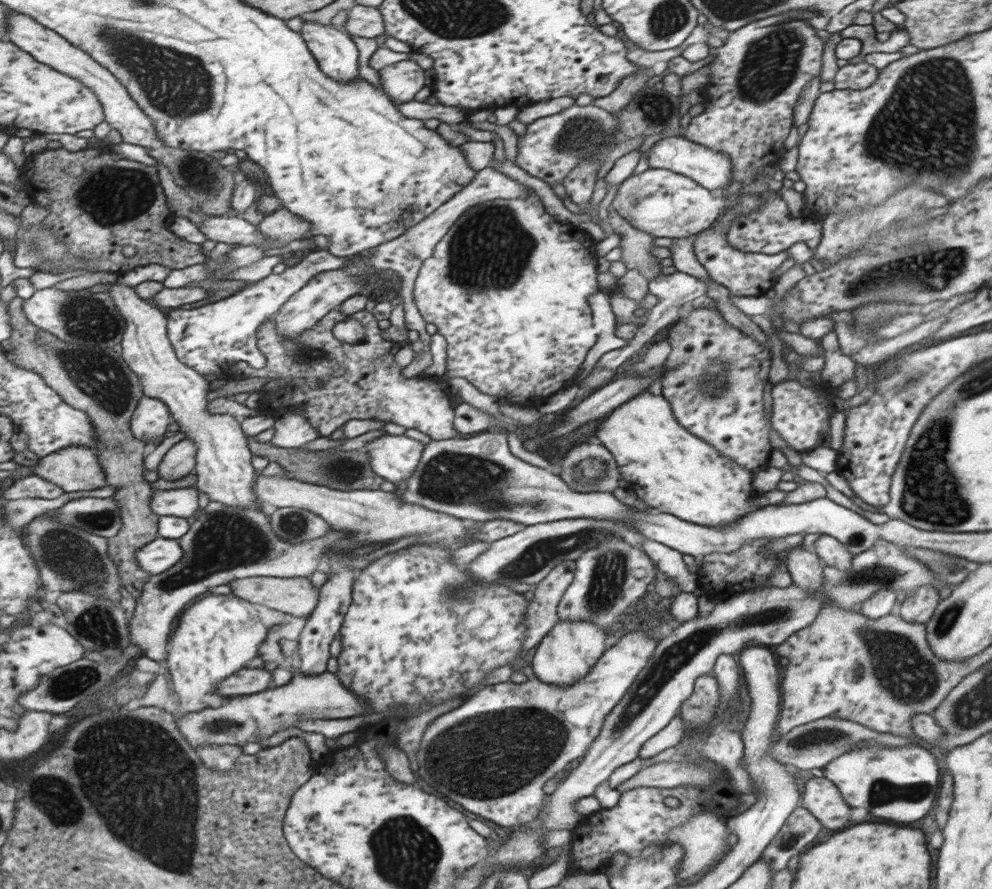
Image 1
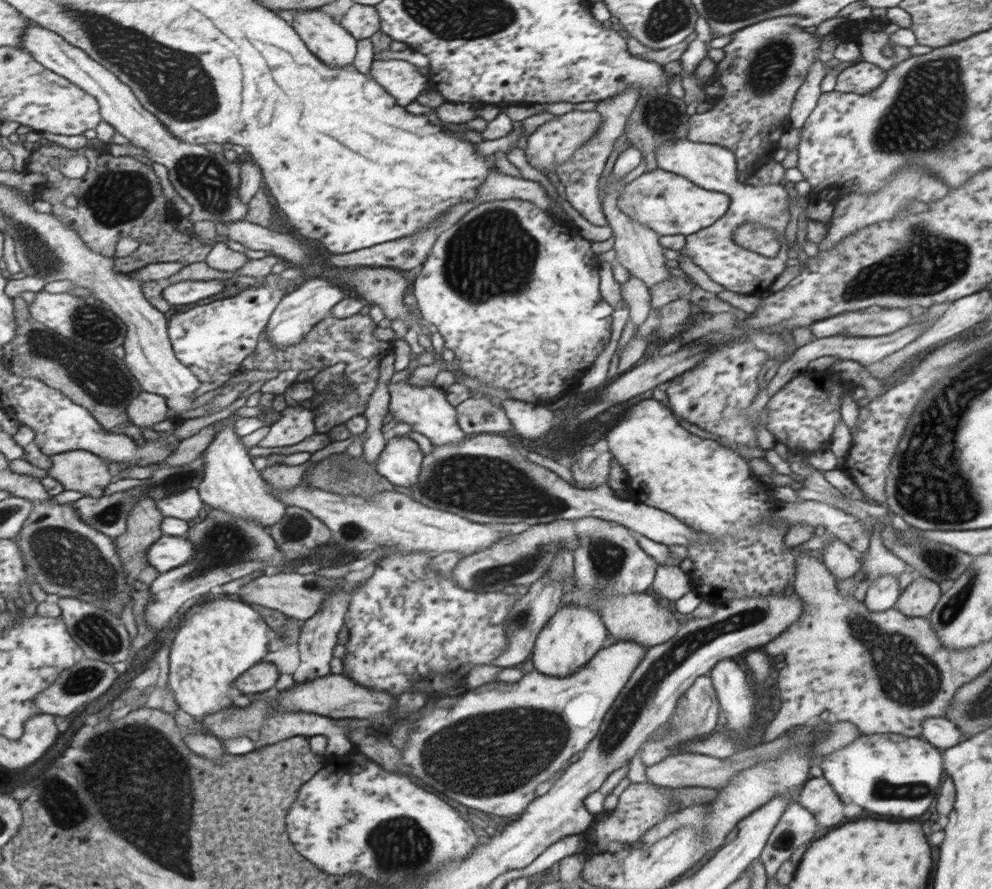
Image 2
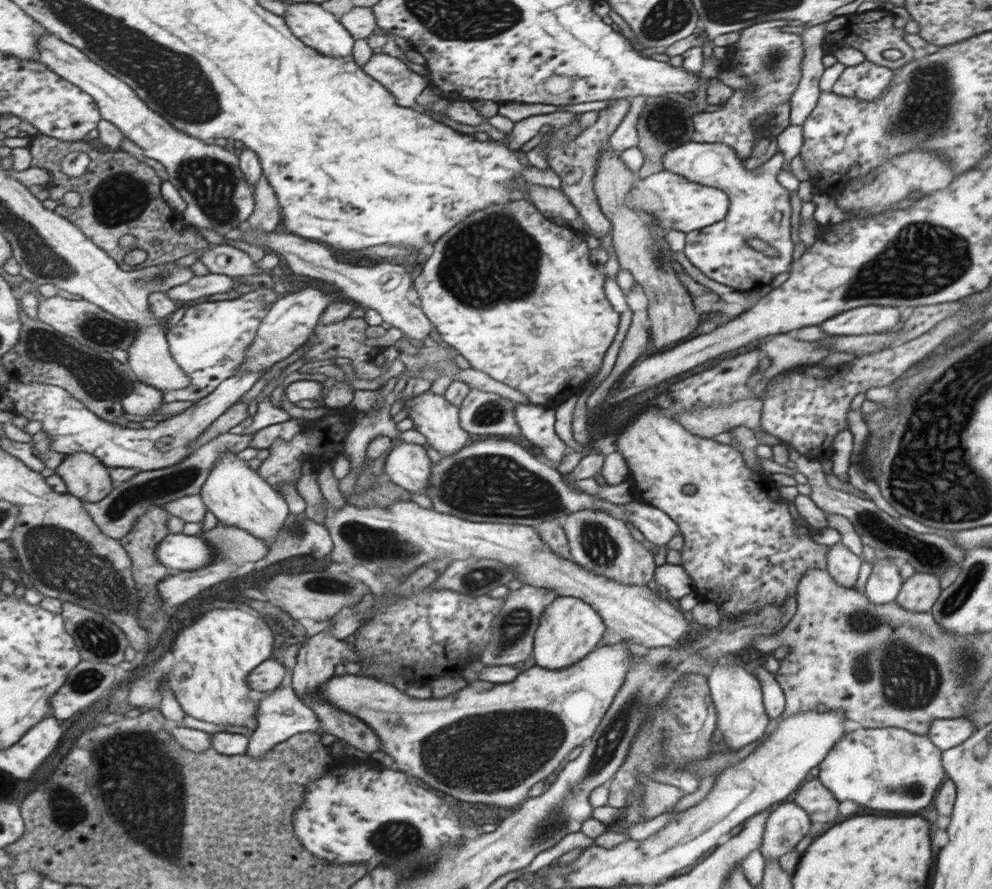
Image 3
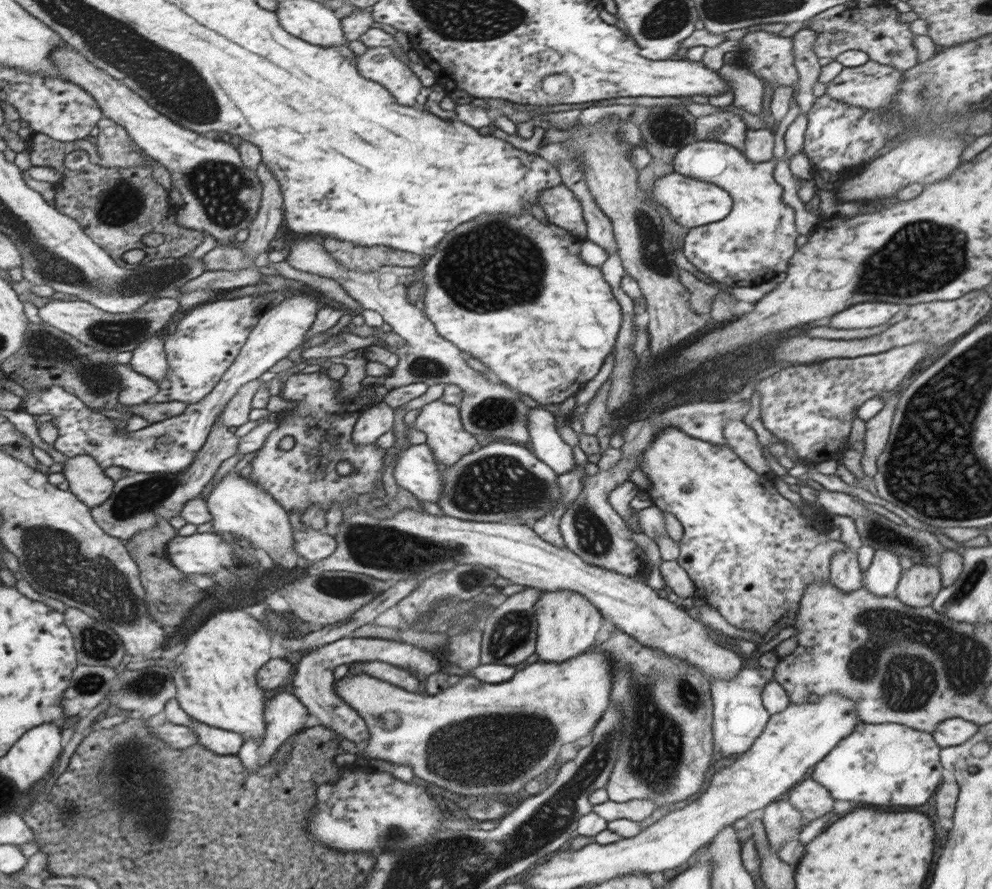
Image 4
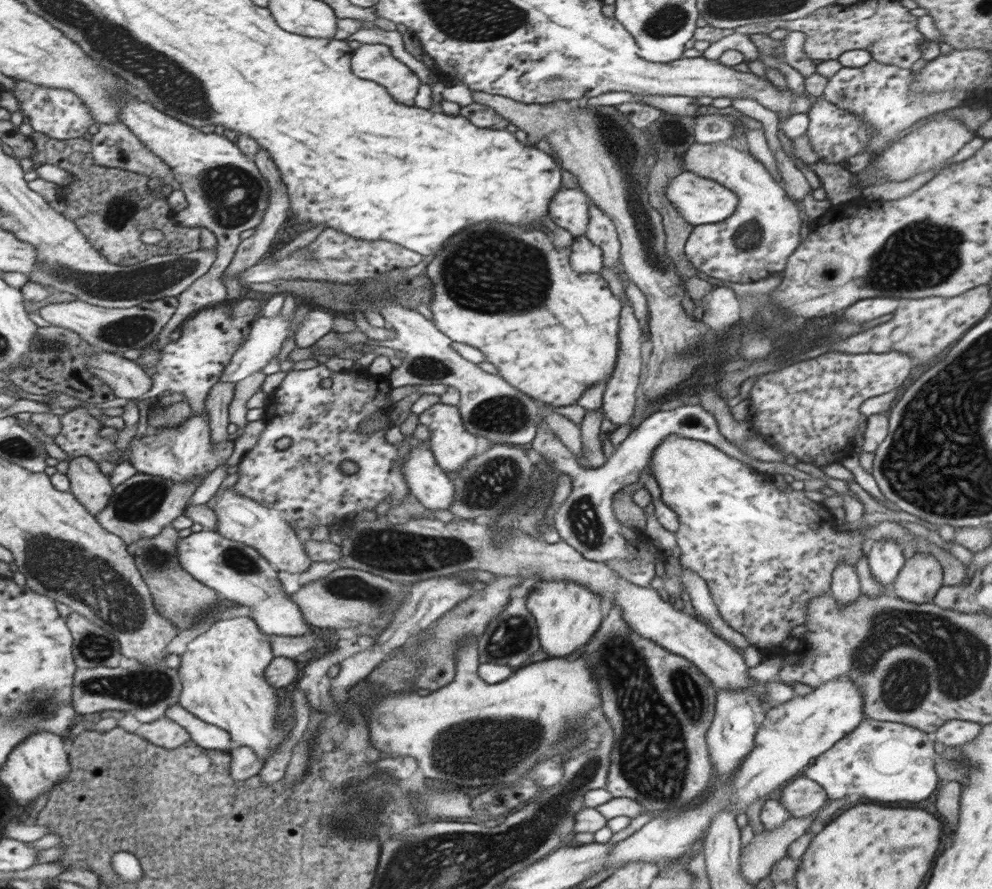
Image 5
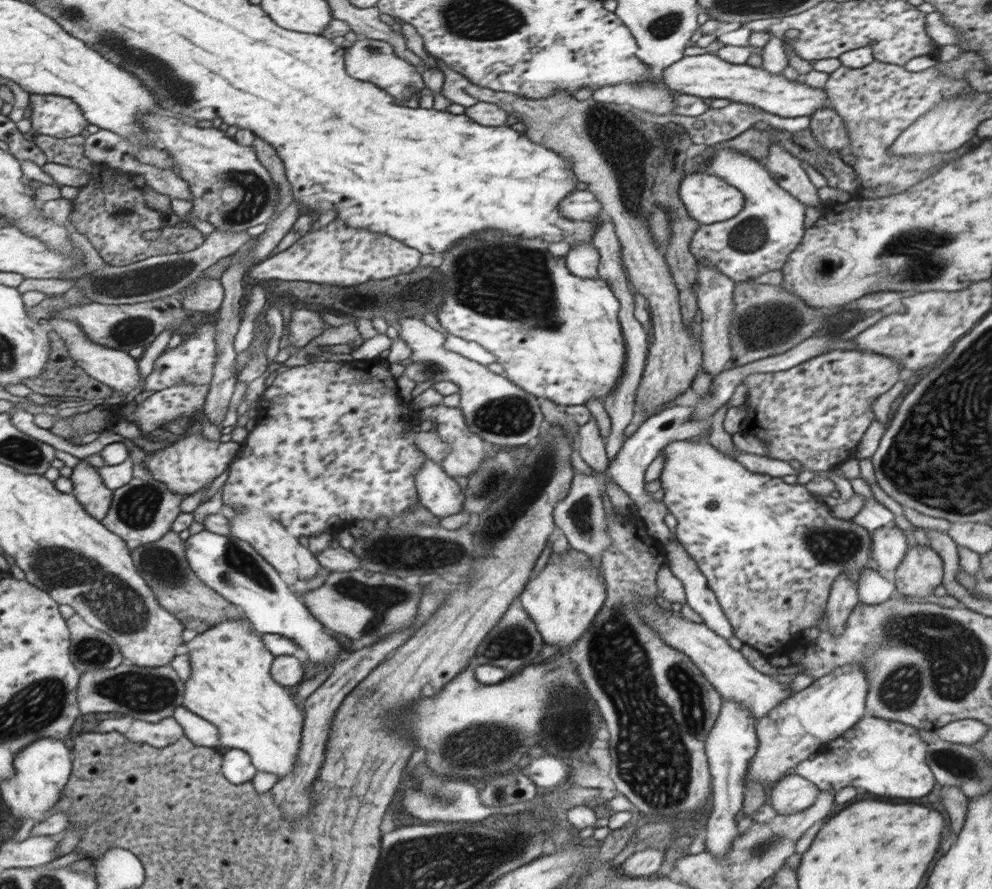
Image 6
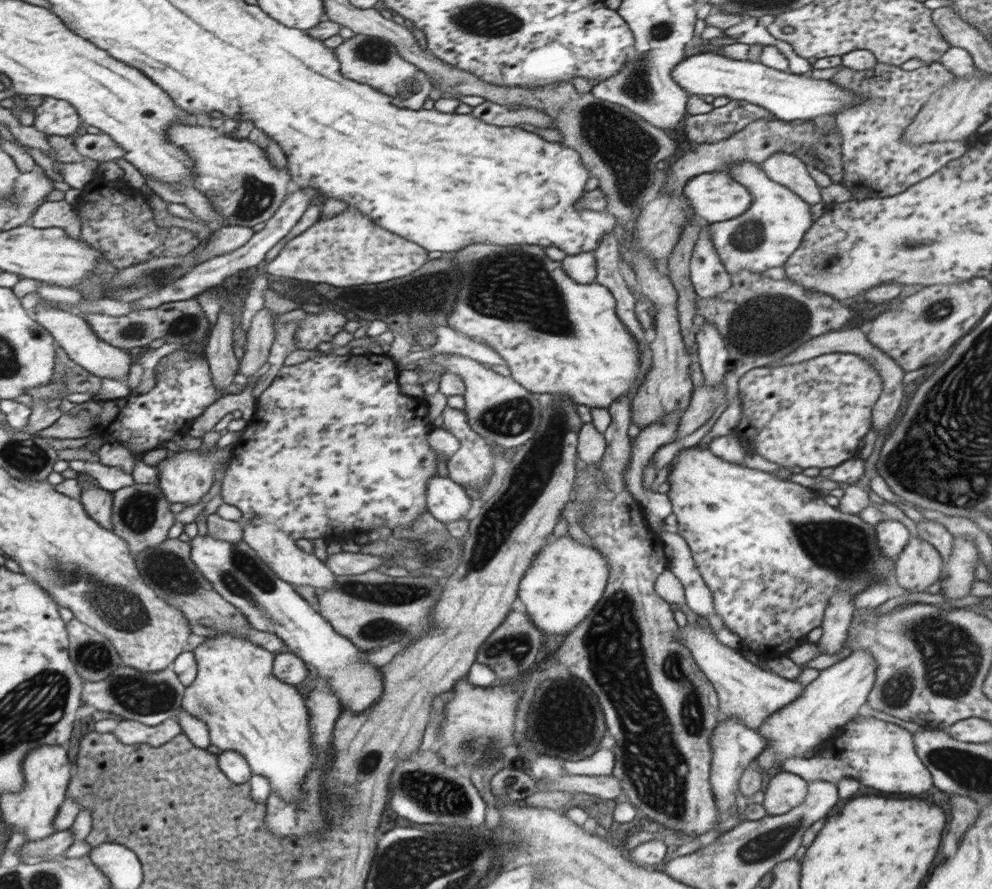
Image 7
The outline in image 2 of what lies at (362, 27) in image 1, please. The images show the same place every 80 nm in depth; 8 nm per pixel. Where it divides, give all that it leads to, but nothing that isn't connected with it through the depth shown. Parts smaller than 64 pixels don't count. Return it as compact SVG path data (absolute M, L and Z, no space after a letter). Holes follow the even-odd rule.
M355 3L337 20L356 39L369 38L380 31L380 17L376 7Z

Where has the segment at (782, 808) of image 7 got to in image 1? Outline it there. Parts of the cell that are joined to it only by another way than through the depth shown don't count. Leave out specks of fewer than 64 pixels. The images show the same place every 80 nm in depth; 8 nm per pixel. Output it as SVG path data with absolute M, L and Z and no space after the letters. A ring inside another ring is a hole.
M814 777L806 783L802 806L810 811L826 828L838 830L850 824L850 807L837 786L824 777Z

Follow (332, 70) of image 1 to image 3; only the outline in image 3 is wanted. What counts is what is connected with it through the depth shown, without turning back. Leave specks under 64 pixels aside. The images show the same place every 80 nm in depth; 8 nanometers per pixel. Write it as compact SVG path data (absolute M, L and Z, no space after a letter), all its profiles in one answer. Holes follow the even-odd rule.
M292 2L284 16L288 28L304 44L324 56L350 56L354 37L339 21L339 17L314 2Z

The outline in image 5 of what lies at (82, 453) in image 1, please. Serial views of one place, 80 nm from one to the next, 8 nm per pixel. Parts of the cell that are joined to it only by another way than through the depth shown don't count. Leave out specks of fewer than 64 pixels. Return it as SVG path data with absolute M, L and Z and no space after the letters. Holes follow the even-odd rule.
M79 456L69 462L66 472L70 492L96 516L108 503L113 493L110 478L102 474L98 463L90 457Z

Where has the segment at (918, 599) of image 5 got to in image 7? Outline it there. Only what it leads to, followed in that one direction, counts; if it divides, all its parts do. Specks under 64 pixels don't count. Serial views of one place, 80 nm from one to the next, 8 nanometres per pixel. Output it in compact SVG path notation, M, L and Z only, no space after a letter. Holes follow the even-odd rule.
M913 535L894 561L897 583L915 592L937 584L944 563L937 548Z

